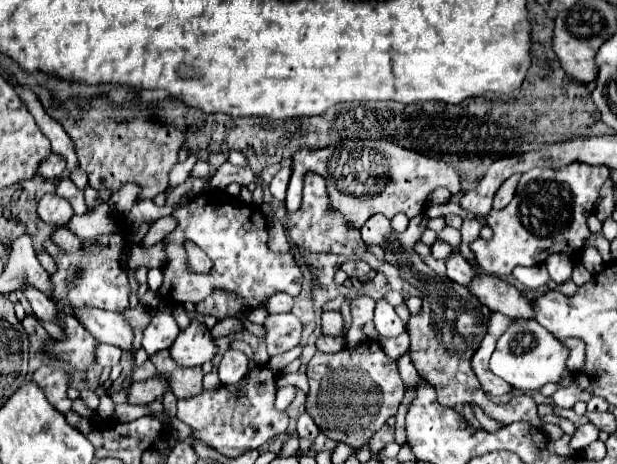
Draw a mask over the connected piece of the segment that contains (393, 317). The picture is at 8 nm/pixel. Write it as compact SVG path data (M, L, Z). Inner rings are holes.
M383 299L377 301L373 323L381 337L399 337L401 333L405 333L405 323L399 319L395 309Z

